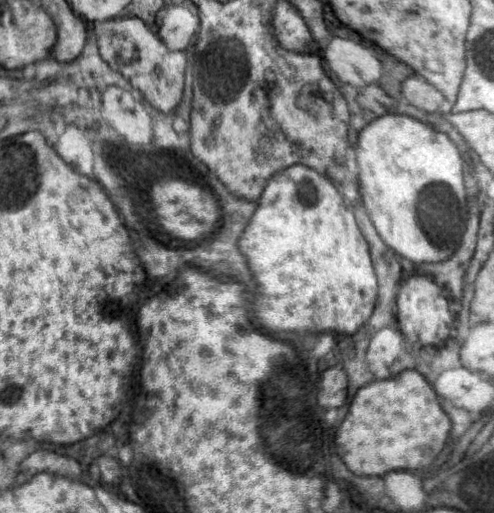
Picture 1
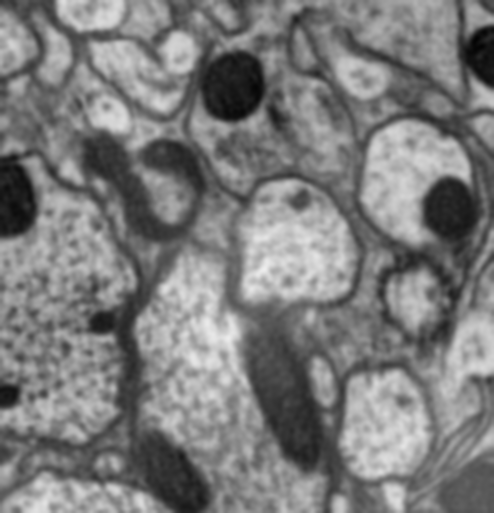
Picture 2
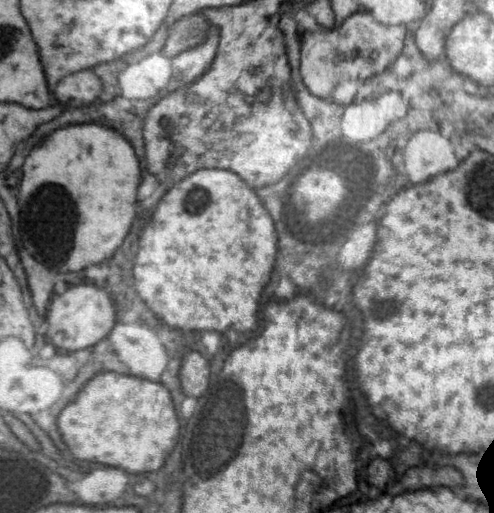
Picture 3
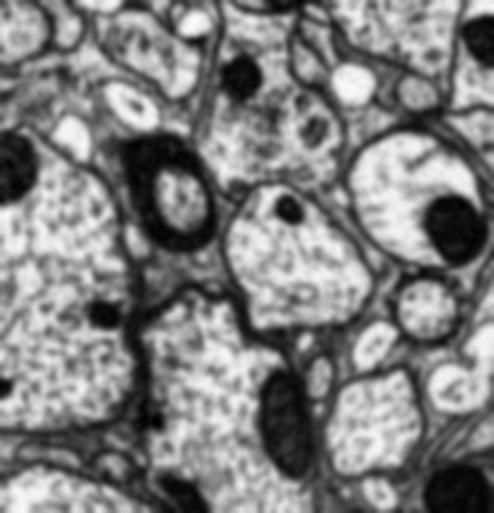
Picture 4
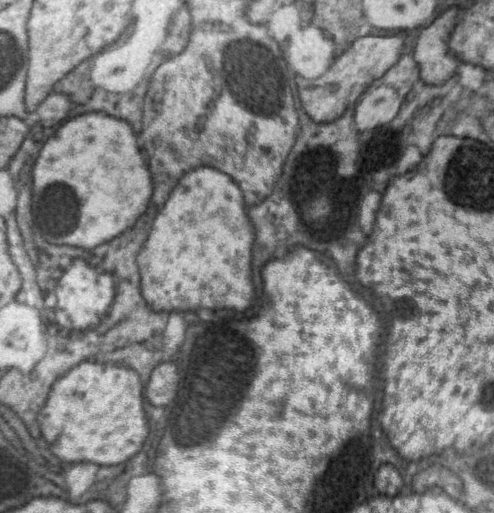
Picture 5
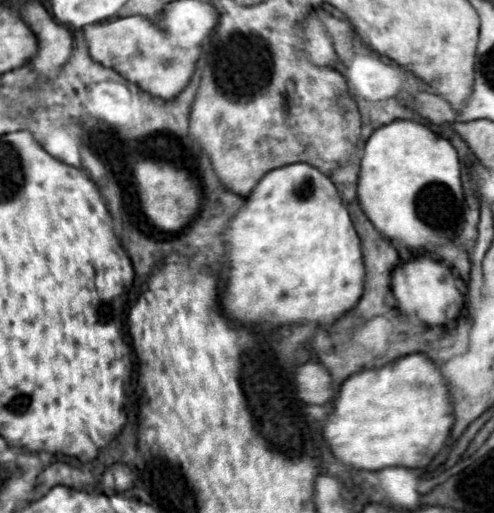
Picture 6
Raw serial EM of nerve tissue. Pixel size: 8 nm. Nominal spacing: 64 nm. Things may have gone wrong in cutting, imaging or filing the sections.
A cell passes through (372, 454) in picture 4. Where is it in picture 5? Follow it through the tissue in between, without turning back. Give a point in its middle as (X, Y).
(92, 412)

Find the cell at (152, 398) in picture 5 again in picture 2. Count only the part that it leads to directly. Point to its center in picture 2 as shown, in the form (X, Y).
(323, 385)

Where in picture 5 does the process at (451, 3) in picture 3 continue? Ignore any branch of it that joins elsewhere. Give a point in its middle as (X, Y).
(436, 66)

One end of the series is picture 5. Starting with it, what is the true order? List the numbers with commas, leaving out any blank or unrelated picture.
5, 2, 6, 1, 4, 3

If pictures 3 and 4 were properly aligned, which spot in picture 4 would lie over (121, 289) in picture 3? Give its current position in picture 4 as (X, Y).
(388, 289)

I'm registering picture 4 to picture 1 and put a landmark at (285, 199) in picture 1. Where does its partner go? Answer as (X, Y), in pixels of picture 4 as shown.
(266, 209)

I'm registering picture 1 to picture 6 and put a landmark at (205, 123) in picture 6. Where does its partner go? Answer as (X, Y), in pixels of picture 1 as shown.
(204, 138)

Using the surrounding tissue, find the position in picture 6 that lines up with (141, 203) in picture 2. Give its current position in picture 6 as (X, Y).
(137, 199)

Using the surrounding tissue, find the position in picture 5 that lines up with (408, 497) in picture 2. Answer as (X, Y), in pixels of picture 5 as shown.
(65, 483)

